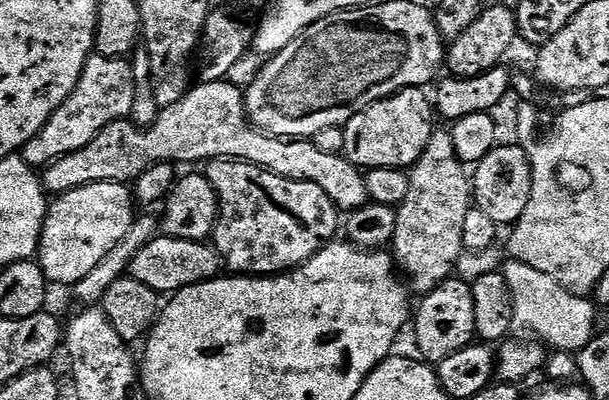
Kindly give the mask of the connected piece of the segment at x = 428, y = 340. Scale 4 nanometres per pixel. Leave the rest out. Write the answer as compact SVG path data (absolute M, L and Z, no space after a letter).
M461 277L445 279L435 291L426 292L419 303L422 304L419 307L417 304L412 328L414 327L414 339L418 342L417 354L423 360L437 365L444 357L452 357L452 353L475 342L476 317L472 317L472 289L467 280Z

